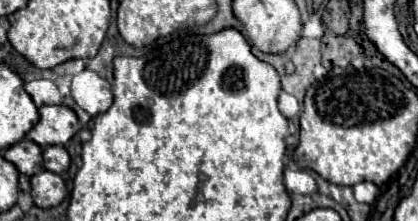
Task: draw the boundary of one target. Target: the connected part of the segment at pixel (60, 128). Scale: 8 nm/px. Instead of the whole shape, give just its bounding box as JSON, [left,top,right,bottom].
[27,105,81,147]

